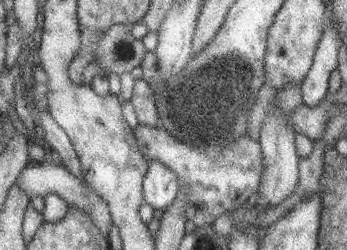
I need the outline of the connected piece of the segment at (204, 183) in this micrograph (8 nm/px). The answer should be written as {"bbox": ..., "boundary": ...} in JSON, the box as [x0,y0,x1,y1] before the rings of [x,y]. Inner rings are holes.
{"bbox":[134,125,264,227],"boundary":[[[138,125],[134,136],[148,162],[158,161],[177,175],[178,186],[185,188],[185,216],[197,227],[213,225],[217,217],[241,208],[259,190],[264,163],[258,140],[240,137],[224,147],[217,157],[208,157],[196,147],[175,139],[160,126]]]}

